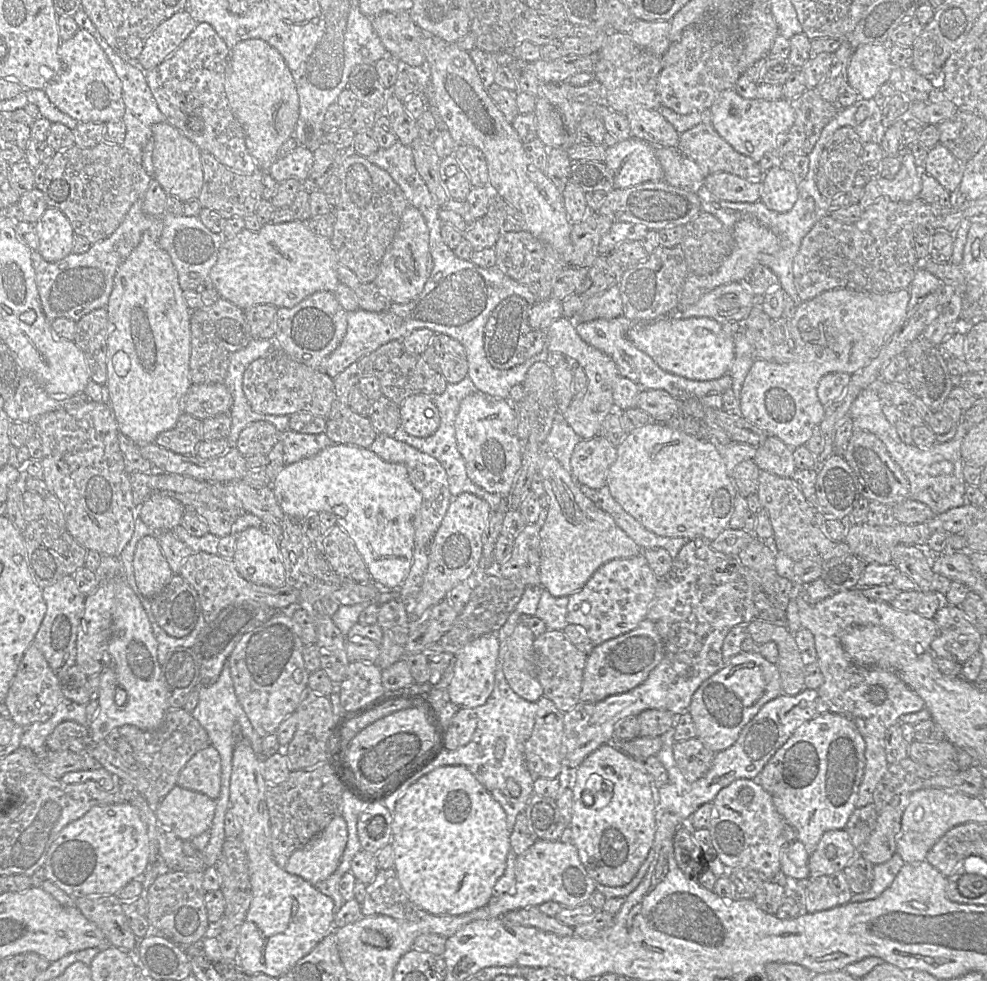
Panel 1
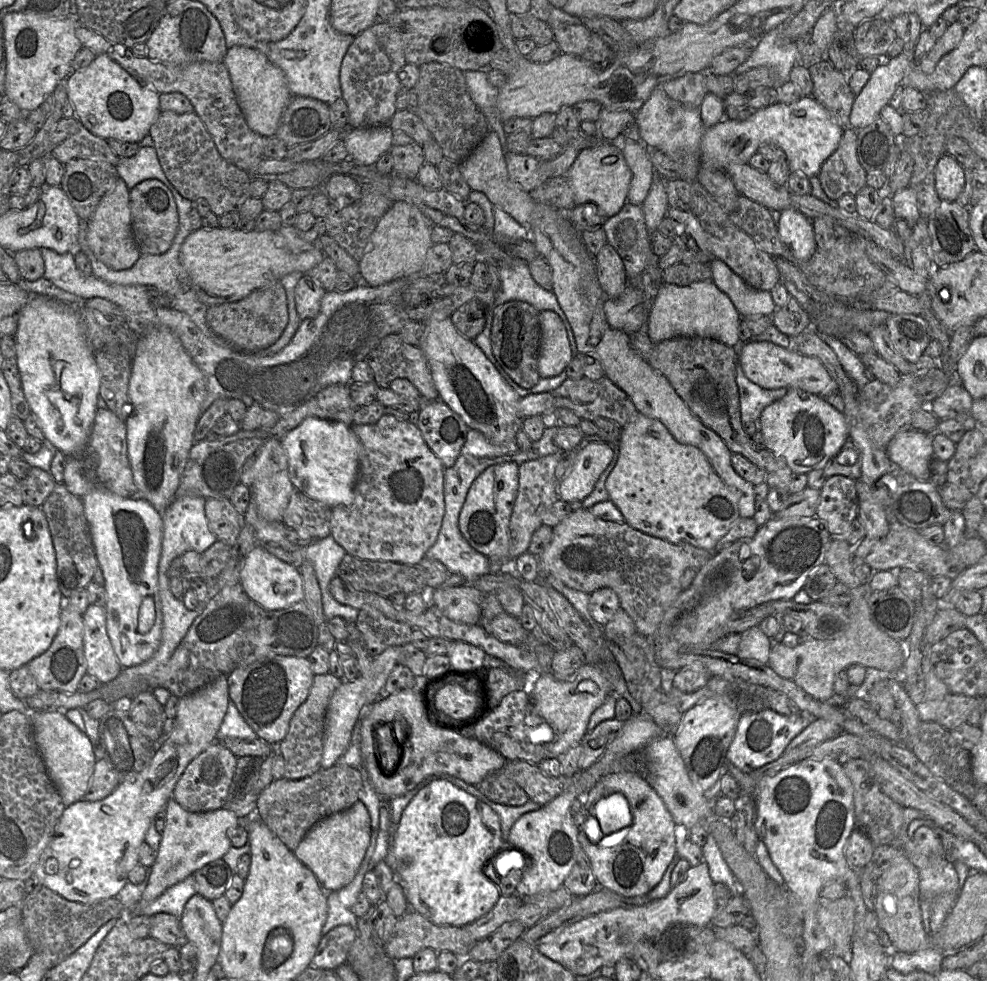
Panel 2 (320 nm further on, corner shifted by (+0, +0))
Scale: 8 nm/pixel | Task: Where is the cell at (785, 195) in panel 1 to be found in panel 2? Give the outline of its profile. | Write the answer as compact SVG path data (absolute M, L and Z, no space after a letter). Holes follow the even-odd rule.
M796 209L776 211L781 241L798 262L808 261L818 249L811 220Z

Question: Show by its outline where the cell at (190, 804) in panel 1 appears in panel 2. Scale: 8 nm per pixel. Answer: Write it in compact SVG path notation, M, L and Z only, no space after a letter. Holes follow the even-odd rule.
M172 798L165 806L165 829L157 851L155 863L151 867L147 887L135 909L127 918L135 915L141 905L159 897L166 889L192 875L206 864L221 859L231 847L231 838L239 827L239 818L234 812L221 808L215 811L192 813L184 810Z

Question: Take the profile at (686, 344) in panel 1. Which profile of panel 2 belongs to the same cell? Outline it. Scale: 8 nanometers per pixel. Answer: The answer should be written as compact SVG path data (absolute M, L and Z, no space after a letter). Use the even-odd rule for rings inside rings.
M769 341L742 342L744 345L738 356L738 365L741 367L745 377L759 387L770 390L778 388L797 388L819 396L838 393L836 382L831 378L826 368L818 359L811 356L802 355L790 348L784 348Z

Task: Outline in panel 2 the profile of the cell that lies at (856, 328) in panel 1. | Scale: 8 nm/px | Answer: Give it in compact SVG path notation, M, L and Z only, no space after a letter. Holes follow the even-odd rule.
M790 388L779 400L766 406L754 421L764 439L764 448L781 459L795 473L822 469L849 438L848 424L838 411L821 396Z

